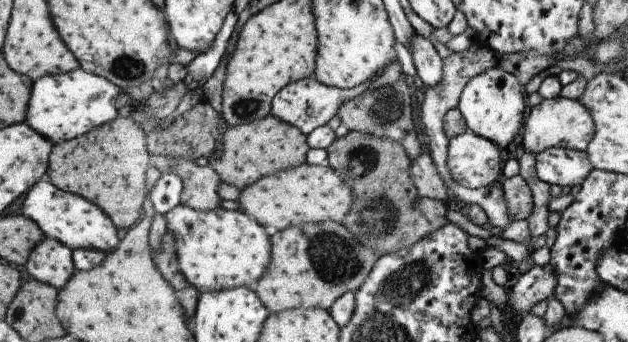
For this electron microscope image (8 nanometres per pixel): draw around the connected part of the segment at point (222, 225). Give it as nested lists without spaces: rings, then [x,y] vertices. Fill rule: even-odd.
[[[176,204],[174,208],[163,213],[166,231],[174,237],[173,245],[177,269],[186,282],[196,289],[196,292],[214,292],[236,287],[248,287],[258,280],[269,263],[271,242],[267,232],[244,211],[227,210],[216,207],[214,210],[194,210],[192,207]]]

